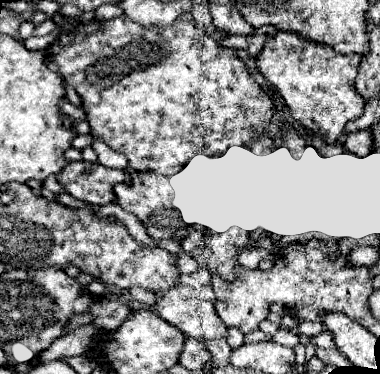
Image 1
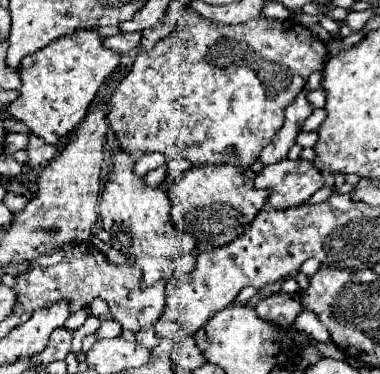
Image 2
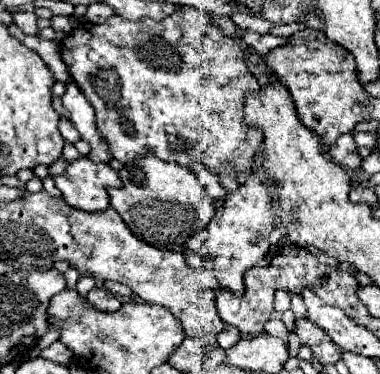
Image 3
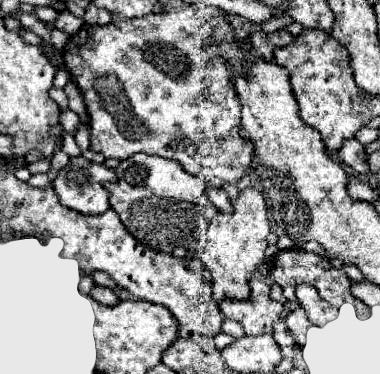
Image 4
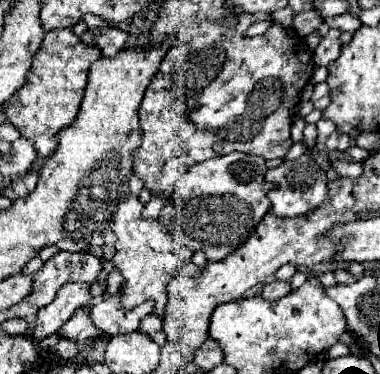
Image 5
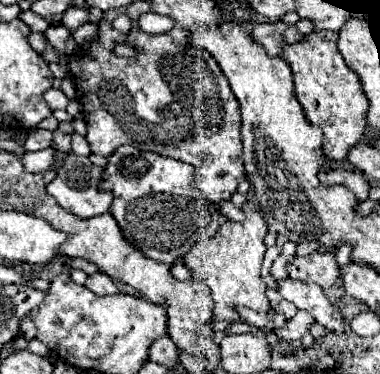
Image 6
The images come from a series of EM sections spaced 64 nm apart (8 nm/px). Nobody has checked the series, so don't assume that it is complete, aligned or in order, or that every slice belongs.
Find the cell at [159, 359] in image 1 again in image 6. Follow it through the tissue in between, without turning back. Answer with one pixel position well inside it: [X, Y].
[112, 335]

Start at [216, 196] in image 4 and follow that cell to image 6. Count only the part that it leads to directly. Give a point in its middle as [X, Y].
[235, 214]

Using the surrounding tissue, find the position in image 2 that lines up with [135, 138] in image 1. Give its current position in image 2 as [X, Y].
[244, 138]

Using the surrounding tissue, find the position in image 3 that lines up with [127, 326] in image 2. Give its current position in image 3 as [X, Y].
[252, 326]

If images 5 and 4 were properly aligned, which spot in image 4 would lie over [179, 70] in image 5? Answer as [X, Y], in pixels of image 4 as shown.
[200, 70]

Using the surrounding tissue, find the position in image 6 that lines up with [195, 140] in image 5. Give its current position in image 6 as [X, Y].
[184, 140]

